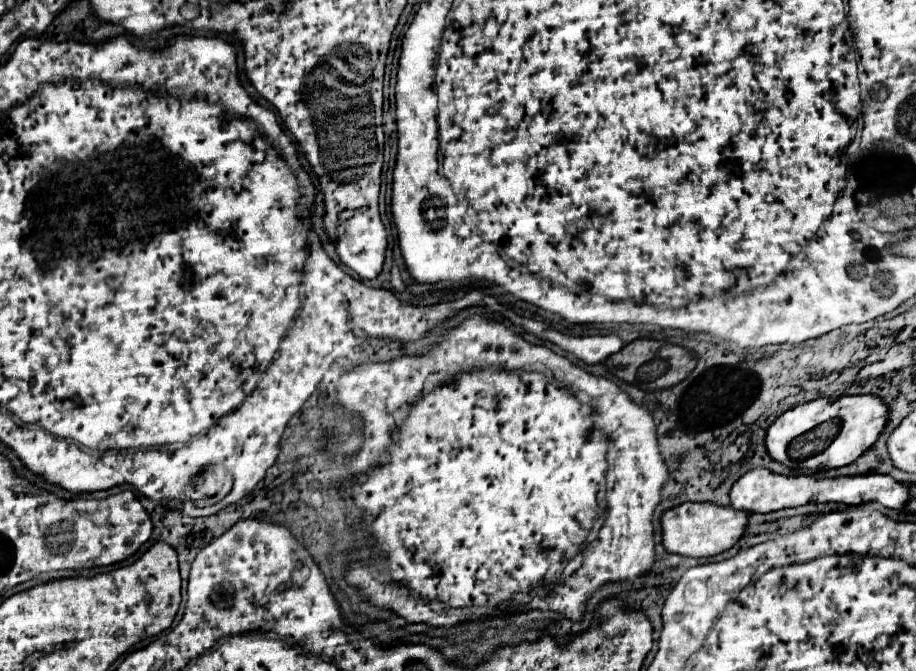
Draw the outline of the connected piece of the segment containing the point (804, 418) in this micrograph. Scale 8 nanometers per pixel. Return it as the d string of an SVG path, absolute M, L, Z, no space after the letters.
M873 394L831 396L799 404L779 416L767 430L769 456L793 470L809 468L821 472L847 466L877 442L887 426L889 410L891 408Z

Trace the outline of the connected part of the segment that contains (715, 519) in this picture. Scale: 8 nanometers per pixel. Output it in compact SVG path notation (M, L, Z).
M685 502L663 514L663 518L661 518L663 546L673 554L695 556L695 558L721 554L721 552L733 548L741 540L741 536L745 534L745 528L747 528L747 518L749 518L749 512L735 510L731 506L723 508L723 506L711 504L711 502L705 502L705 504Z

